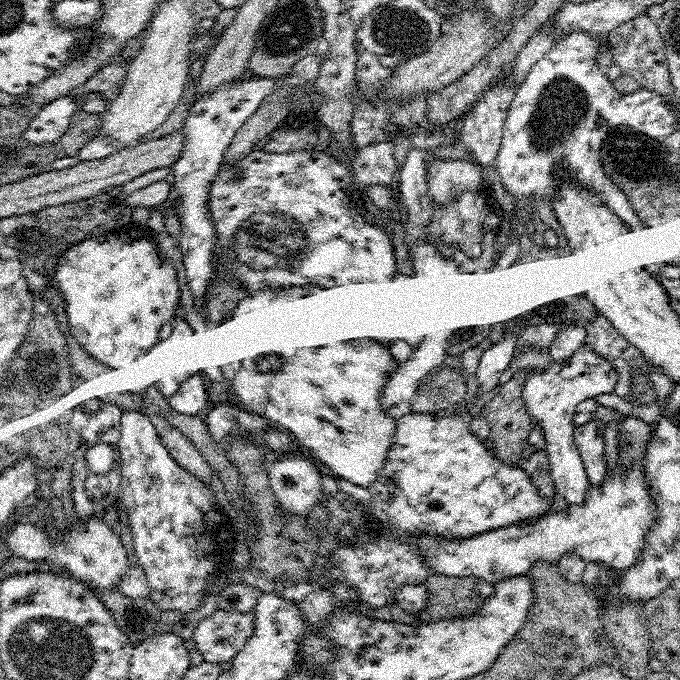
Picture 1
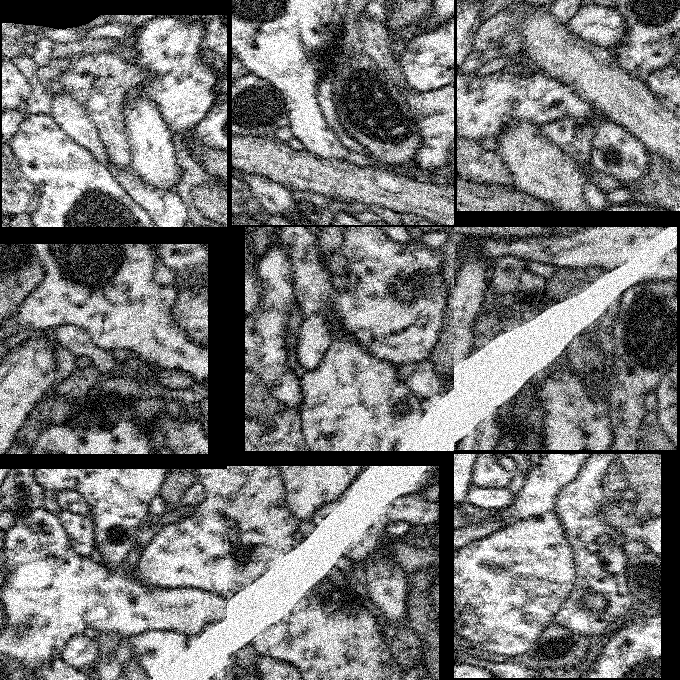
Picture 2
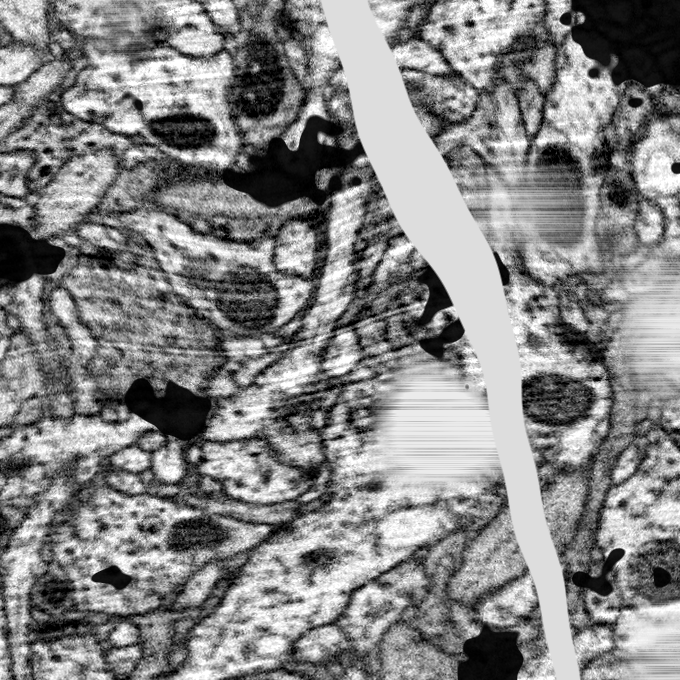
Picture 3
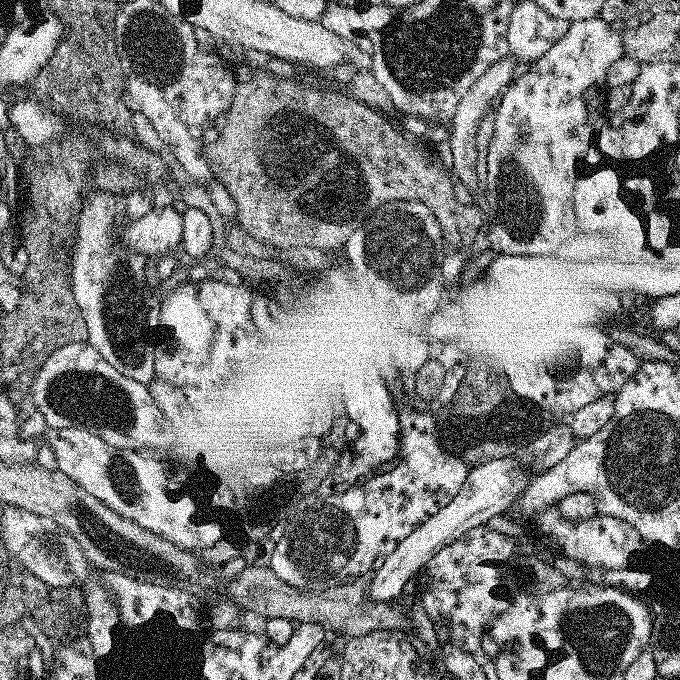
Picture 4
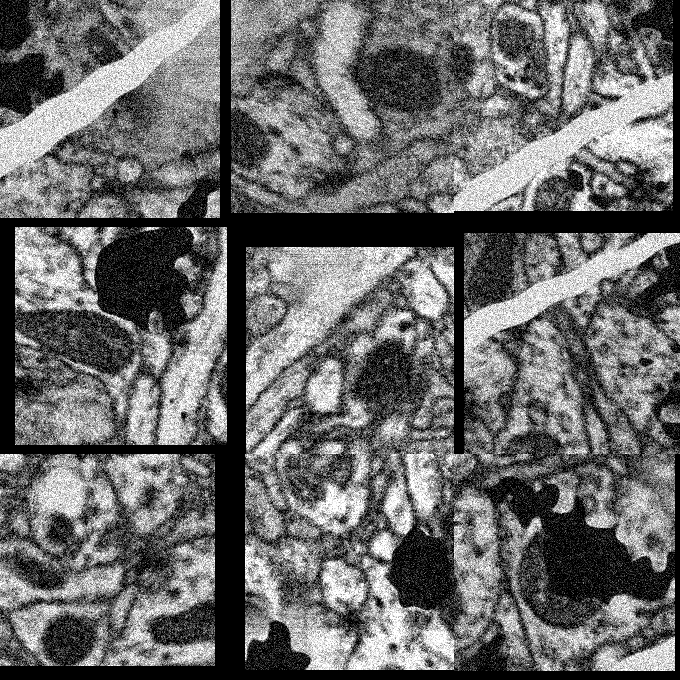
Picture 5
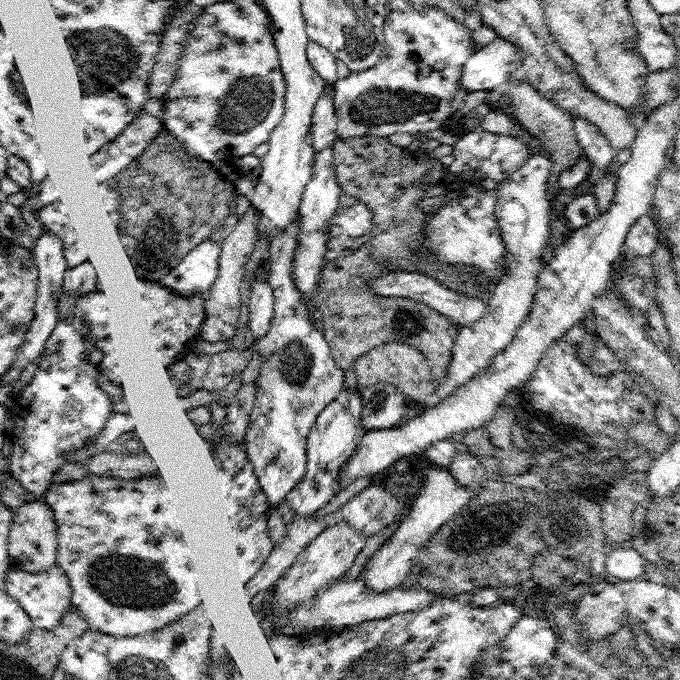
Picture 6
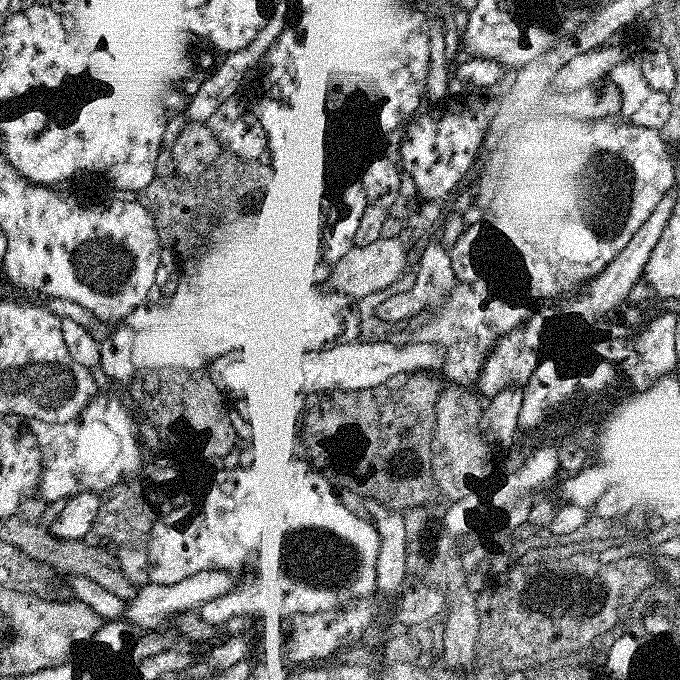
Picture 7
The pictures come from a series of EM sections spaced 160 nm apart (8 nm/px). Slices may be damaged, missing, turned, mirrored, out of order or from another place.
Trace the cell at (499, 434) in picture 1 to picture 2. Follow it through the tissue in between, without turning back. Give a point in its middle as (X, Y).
(178, 481)

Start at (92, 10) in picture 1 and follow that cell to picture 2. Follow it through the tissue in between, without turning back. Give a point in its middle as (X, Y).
(600, 25)

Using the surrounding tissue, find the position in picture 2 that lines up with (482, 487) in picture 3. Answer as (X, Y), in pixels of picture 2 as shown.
(170, 541)

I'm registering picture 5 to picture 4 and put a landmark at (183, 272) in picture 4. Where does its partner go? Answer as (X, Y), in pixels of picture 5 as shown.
(7, 475)

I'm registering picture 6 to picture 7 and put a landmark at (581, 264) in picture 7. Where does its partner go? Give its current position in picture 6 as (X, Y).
(186, 562)

